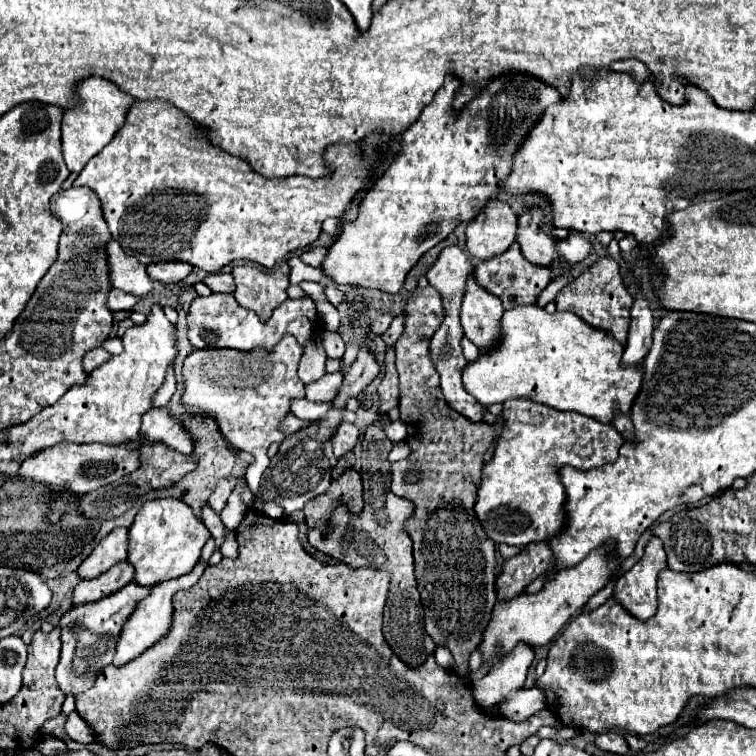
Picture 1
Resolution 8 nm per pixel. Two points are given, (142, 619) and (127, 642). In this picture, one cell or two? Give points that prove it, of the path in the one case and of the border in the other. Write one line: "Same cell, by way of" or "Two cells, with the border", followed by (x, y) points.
Same cell, by way of (133, 631)

